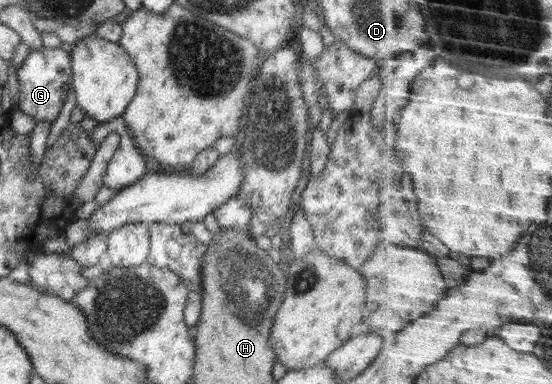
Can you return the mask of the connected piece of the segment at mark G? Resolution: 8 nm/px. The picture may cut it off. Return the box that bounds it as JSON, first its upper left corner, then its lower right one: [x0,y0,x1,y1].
[16,46,72,121]

